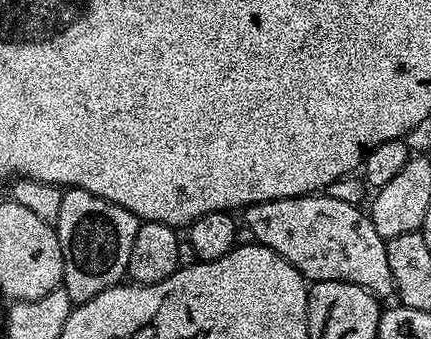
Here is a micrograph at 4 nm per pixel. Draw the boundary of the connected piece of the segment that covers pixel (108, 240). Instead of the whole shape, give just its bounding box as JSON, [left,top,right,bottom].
[55,188,139,303]

